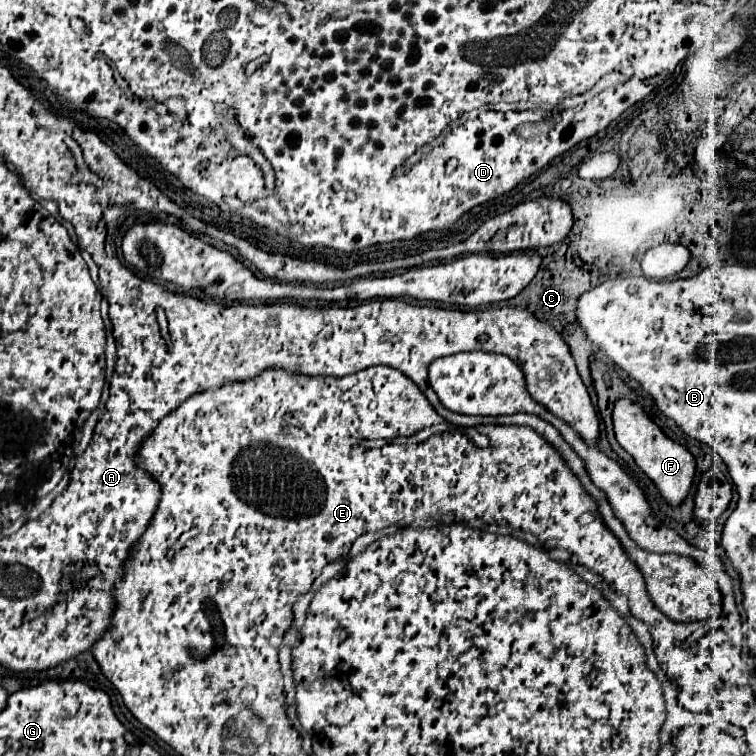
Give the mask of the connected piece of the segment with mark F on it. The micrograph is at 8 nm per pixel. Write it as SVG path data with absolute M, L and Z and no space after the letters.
M621 397L615 401L613 405L613 429L615 429L615 437L619 441L619 445L633 455L635 463L639 465L639 469L651 477L659 489L659 493L663 495L663 499L671 505L679 505L689 489L691 489L691 481L695 475L695 459L693 455L681 447L679 443L671 441L653 421L651 417L633 401L629 401L627 397Z

